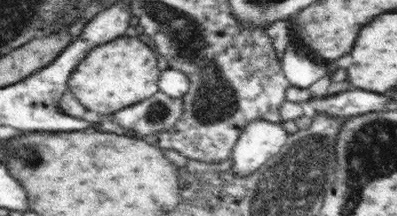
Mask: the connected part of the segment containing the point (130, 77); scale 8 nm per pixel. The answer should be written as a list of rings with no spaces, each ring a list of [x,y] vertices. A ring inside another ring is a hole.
[[[139,35],[135,37],[119,36],[111,41],[95,47],[71,73],[68,87],[71,93],[91,111],[112,115],[131,105],[139,103],[151,95],[156,95],[160,88],[157,55],[151,47],[147,47]]]

